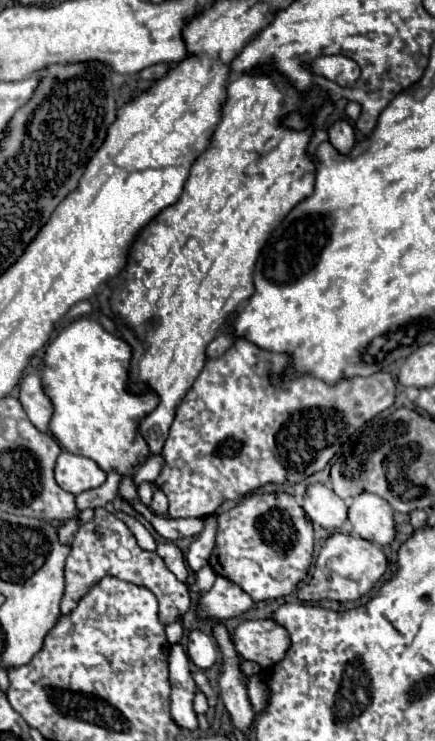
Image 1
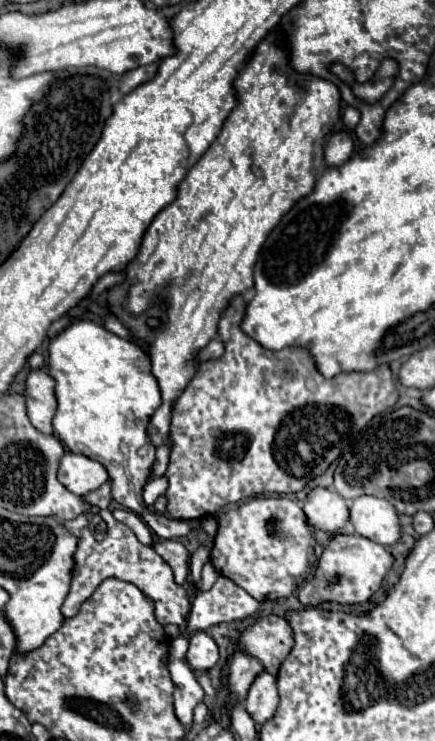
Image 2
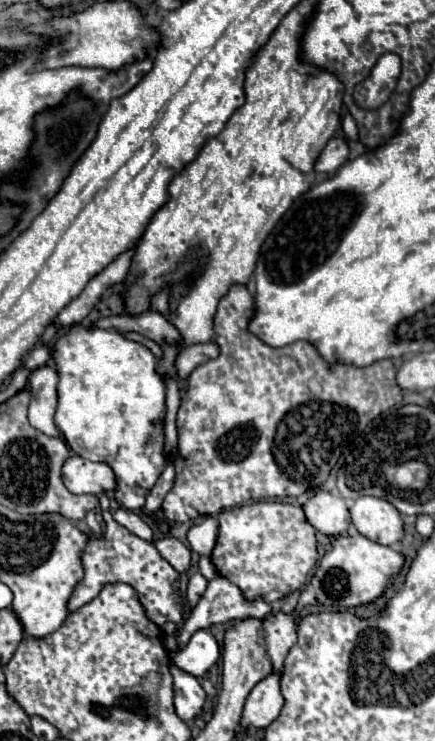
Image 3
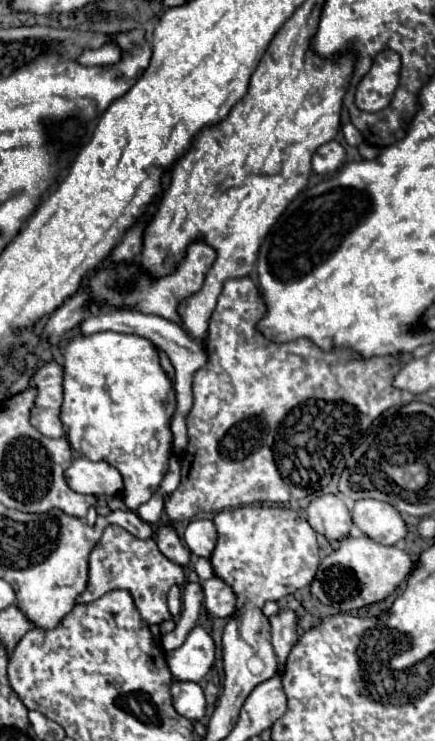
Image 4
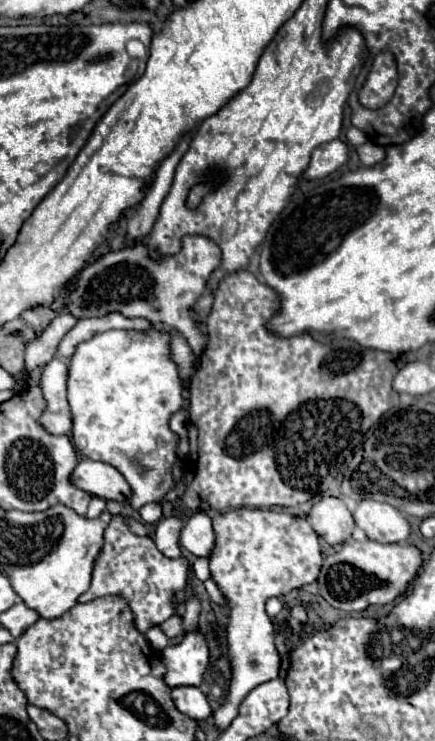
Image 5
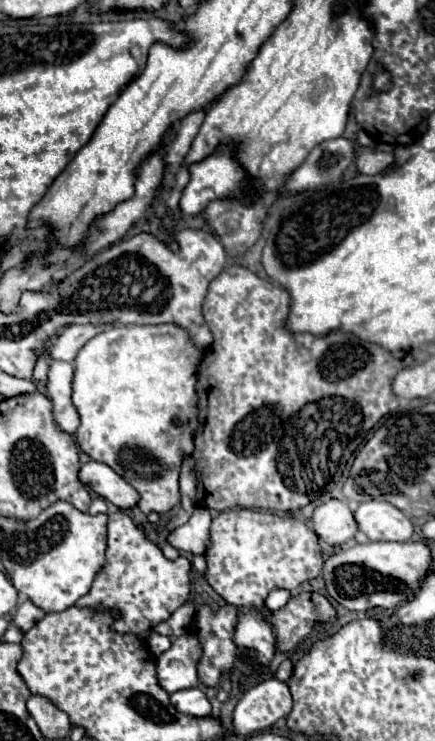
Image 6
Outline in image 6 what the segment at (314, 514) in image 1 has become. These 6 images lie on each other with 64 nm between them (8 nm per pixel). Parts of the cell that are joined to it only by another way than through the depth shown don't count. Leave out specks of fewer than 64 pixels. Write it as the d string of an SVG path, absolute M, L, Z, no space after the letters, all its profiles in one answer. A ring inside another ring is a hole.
M334 498L316 506L312 514L312 526L318 538L330 546L342 546L350 542L358 530L348 504Z

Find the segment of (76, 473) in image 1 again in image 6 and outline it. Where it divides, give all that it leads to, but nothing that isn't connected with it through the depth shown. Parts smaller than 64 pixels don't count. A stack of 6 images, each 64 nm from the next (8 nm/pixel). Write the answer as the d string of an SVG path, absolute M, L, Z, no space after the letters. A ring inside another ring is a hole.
M90 460L82 464L78 478L82 484L90 486L98 496L116 504L120 510L132 508L138 502L136 490L128 482L124 482L124 478L120 478L110 466L102 462Z

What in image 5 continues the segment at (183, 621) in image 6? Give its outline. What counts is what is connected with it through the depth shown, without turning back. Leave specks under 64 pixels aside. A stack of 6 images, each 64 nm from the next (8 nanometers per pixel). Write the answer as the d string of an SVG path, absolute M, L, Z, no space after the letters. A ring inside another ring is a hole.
M174 614L174 616L168 618L166 622L162 622L160 628L162 628L162 632L164 632L168 638L172 638L172 636L176 636L176 634L182 634L182 618Z

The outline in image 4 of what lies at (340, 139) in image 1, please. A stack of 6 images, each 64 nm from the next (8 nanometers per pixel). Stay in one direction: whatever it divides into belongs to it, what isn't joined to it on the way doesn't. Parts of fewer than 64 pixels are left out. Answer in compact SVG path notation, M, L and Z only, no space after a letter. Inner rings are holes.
M332 140L318 148L318 152L312 158L312 170L314 174L332 174L336 172L346 160L346 150L340 142Z

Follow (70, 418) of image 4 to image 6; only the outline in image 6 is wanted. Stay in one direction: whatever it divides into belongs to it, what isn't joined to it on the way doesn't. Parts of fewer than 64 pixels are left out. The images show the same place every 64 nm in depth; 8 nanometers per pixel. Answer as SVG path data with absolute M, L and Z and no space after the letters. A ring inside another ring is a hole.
M174 324L112 326L88 340L74 358L72 404L80 414L76 442L92 460L114 468L136 488L140 498L180 498L178 476L182 458L194 450L198 414L194 384L198 380L200 360L202 350L194 348L188 332ZM174 416L182 426L172 426Z

